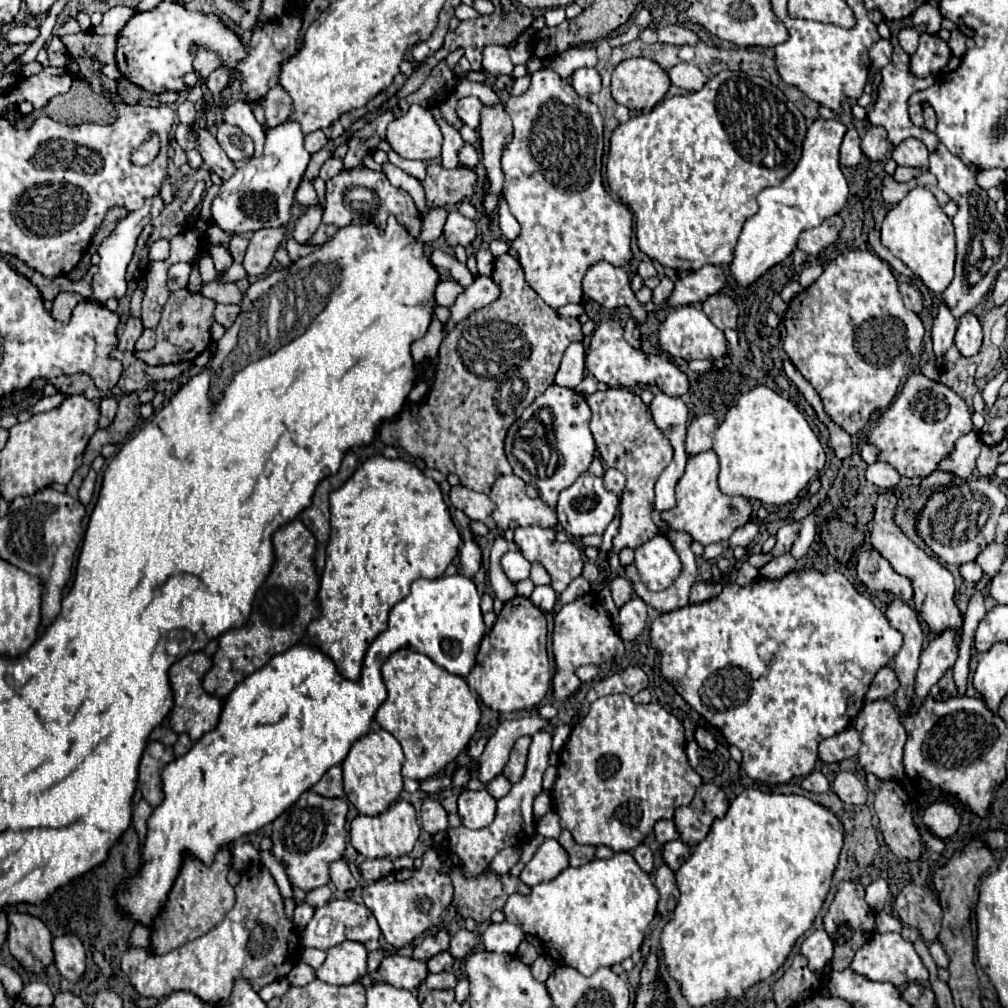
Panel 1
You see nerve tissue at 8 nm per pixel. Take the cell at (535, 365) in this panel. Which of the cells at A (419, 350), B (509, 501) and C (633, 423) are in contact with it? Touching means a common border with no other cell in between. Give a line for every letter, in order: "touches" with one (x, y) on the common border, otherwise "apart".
A: touches (440, 344)
B: touches (499, 479)
C: apart

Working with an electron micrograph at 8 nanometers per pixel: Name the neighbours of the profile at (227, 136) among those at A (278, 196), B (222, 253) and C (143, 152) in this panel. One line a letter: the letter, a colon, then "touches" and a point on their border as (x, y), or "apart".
A: touches (246, 160)
B: apart
C: apart

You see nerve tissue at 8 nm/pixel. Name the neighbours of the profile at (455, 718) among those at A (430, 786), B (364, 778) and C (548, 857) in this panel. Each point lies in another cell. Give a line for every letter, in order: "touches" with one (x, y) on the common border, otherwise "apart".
A: touches (428, 778)
B: touches (400, 746)
C: apart

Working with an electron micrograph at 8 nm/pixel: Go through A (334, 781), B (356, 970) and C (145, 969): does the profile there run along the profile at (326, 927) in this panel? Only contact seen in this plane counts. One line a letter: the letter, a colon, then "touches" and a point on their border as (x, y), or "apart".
A: apart
B: touches (345, 940)
C: touches (300, 940)

